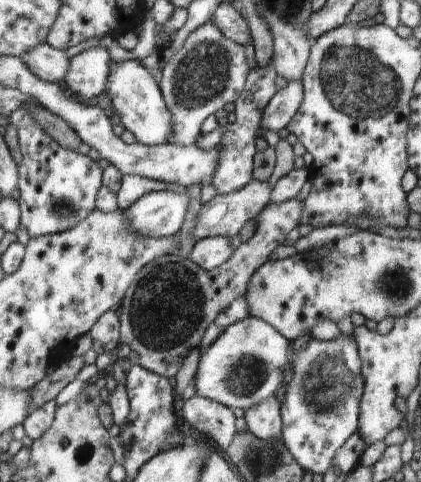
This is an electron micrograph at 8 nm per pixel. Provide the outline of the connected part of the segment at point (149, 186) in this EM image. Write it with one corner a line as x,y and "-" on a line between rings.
125,174
122,176
119,191
116,193
119,209
127,210
143,196
148,193
158,191
175,191
175,193
183,193
185,187
181,185
167,185
163,181
155,181
153,179
139,177
138,175

